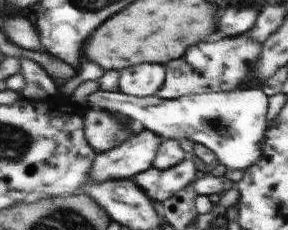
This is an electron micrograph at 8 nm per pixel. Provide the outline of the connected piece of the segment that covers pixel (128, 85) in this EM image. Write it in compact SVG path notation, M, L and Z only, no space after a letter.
M140 63L118 71L120 93L133 97L154 95L162 86L165 68L158 63Z

